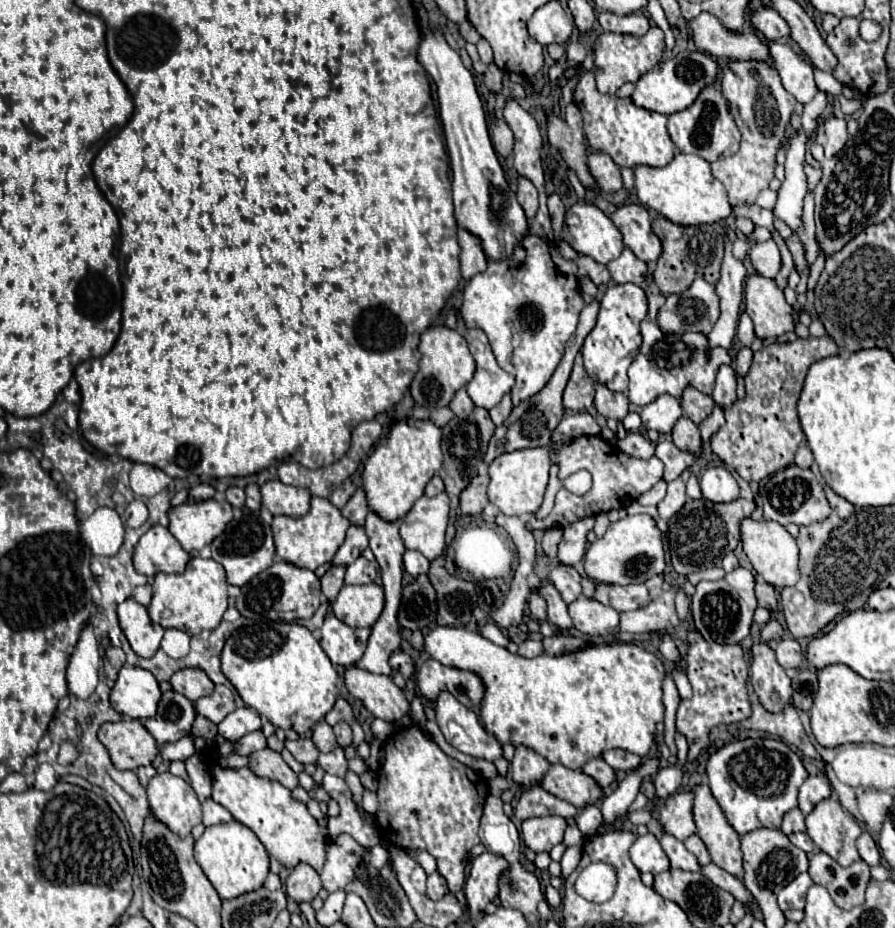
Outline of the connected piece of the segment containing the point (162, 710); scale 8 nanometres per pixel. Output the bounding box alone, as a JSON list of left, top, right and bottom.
[144,690,196,744]

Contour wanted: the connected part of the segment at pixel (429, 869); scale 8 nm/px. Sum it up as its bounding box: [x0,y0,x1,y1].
[408,850,436,874]

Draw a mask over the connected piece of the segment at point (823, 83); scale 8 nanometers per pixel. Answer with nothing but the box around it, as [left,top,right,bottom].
[812,66,842,96]

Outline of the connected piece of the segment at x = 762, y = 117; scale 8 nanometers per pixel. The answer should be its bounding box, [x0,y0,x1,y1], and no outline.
[710,62,802,204]

